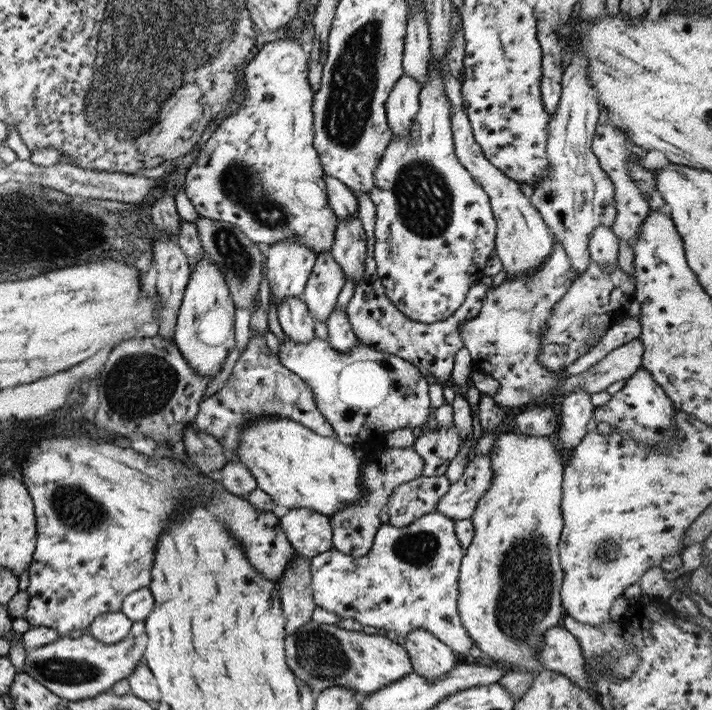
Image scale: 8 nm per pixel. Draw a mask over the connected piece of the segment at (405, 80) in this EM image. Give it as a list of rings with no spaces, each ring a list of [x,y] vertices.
[[[404,74],[395,81],[387,95],[384,102],[386,123],[396,139],[408,133],[411,120],[419,108],[420,89],[420,84],[415,79]]]

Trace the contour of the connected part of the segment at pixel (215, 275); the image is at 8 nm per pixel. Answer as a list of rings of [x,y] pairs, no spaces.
[[[203,254],[193,266],[185,285],[182,299],[176,308],[174,343],[188,365],[199,378],[219,374],[221,363],[234,347],[233,311],[235,305],[229,296],[223,273]]]

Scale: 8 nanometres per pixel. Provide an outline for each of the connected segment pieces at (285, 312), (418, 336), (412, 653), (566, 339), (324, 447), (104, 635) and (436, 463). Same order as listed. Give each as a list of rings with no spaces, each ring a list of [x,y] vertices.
[[[300,296],[285,297],[276,312],[282,332],[292,341],[305,344],[313,338],[313,318]]]
[[[359,193],[355,197],[357,199],[356,214],[366,225],[366,255],[362,277],[353,287],[351,298],[345,308],[351,330],[360,343],[373,345],[381,352],[400,356],[410,365],[416,366],[419,372],[426,375],[430,381],[439,382],[443,385],[443,382],[449,381],[455,352],[463,347],[458,333],[458,324],[474,317],[479,312],[485,293],[491,287],[491,277],[483,275],[481,280],[473,283],[464,301],[445,320],[434,323],[420,323],[409,320],[387,298],[376,273],[376,264],[373,258],[374,235],[372,233],[372,222],[375,214],[374,204],[365,193]]]
[[[424,628],[410,630],[400,643],[405,647],[414,673],[426,679],[445,674],[455,664],[451,648]]]
[[[589,261],[587,268],[571,283],[567,292],[552,308],[552,315],[542,330],[539,362],[549,372],[564,372],[579,356],[588,352],[588,342],[584,339],[590,330],[602,334],[612,324],[617,324],[627,315],[629,303],[634,300],[634,277],[615,265],[606,273],[595,261]]]
[[[259,418],[240,431],[236,454],[239,462],[249,469],[257,488],[270,496],[279,512],[307,508],[331,518],[337,510],[355,504],[364,493],[360,486],[363,458],[358,449],[319,436],[289,418]]]
[[[121,611],[97,615],[89,624],[87,630],[95,640],[103,644],[119,642],[128,632],[132,620]]]
[[[451,423],[448,427],[438,426],[435,430],[423,428],[417,432],[412,448],[422,458],[424,477],[443,475],[459,450],[457,427]]]

